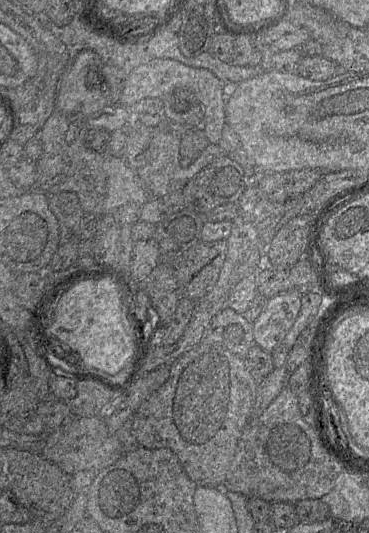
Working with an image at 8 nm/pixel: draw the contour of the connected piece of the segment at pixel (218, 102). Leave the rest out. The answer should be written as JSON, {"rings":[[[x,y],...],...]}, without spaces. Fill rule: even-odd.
{"rings":[[[157,58],[134,68],[125,81],[119,104],[131,108],[146,99],[162,99],[176,88],[187,88],[200,100],[204,108],[201,125],[209,144],[218,144],[226,125],[228,87],[211,71],[195,68],[169,58]]]}

